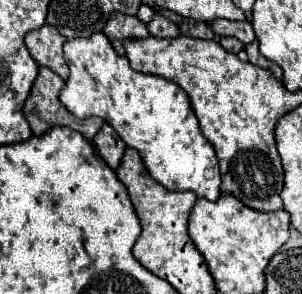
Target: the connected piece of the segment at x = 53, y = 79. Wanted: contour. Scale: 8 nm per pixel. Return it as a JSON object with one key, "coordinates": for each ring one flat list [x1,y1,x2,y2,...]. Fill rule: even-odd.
{"coordinates":[[39,67,39,75,23,107,25,119,29,121,33,135,41,135,55,125,65,125,81,133,87,141,91,141,95,133,101,129,103,121,99,117,89,119,73,117,59,101,59,91,63,89,63,85,65,81,57,73,53,73,47,67]]}

